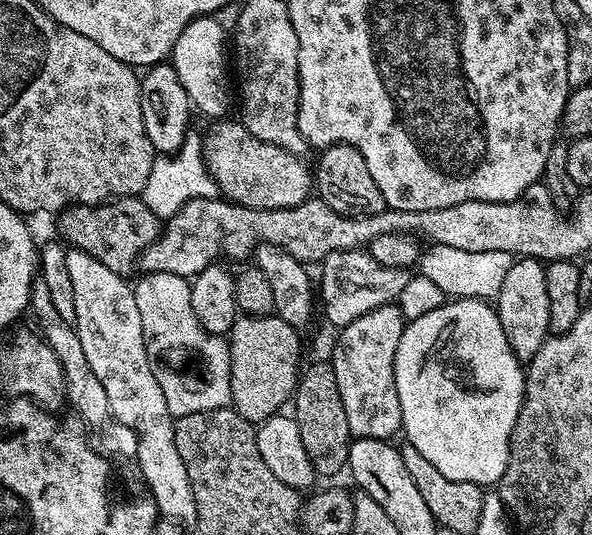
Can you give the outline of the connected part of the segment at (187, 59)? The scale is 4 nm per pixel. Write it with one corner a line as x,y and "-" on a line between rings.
200,17
177,37
177,45
171,51
169,62
177,69
181,85
191,99
191,106
196,112
211,117
223,117
227,111
227,71
229,75
229,55
223,52
223,42
229,39
215,17

